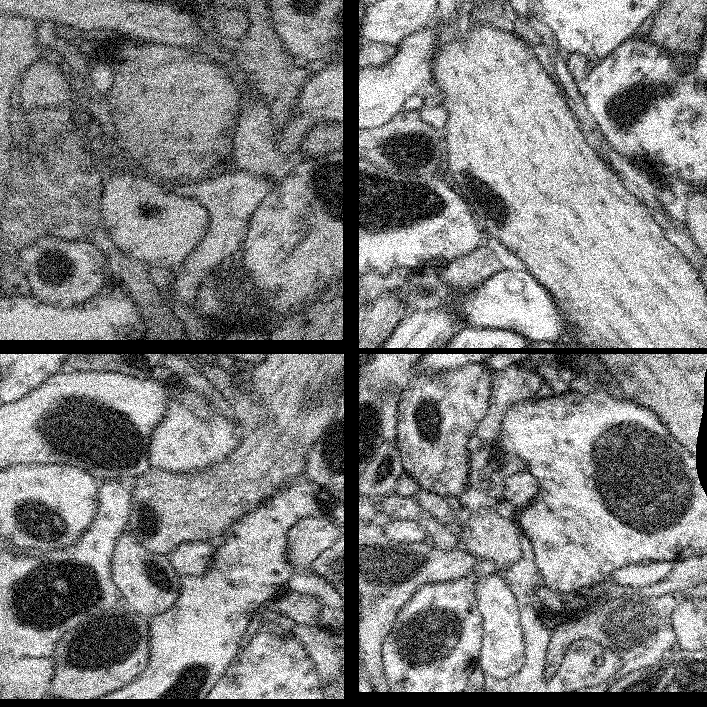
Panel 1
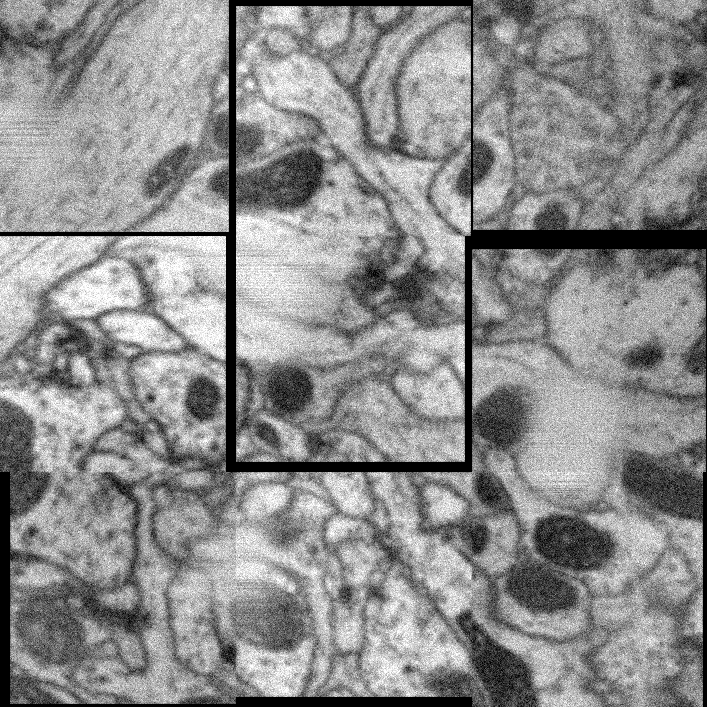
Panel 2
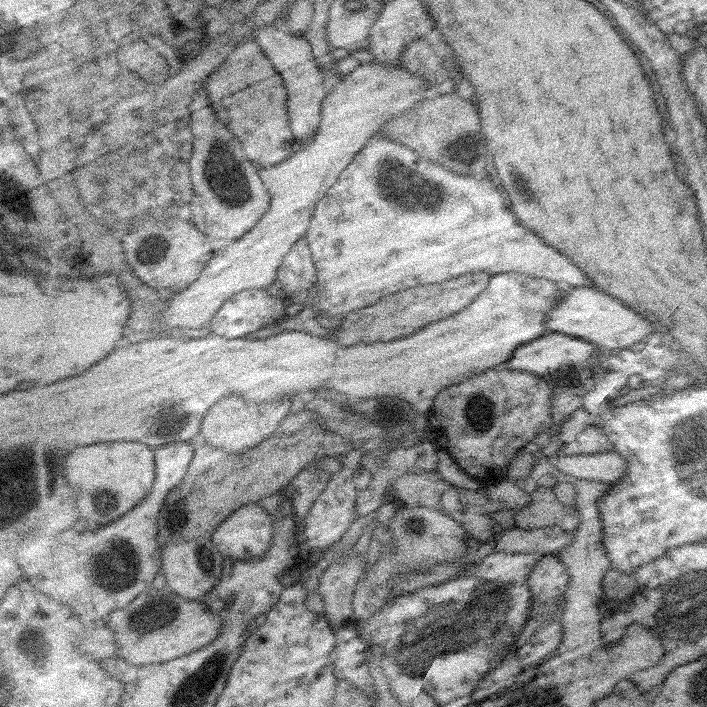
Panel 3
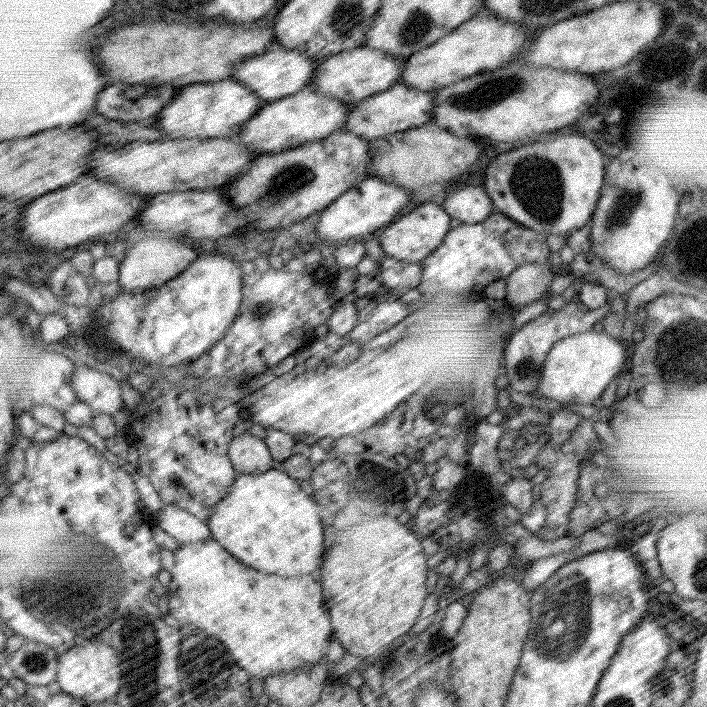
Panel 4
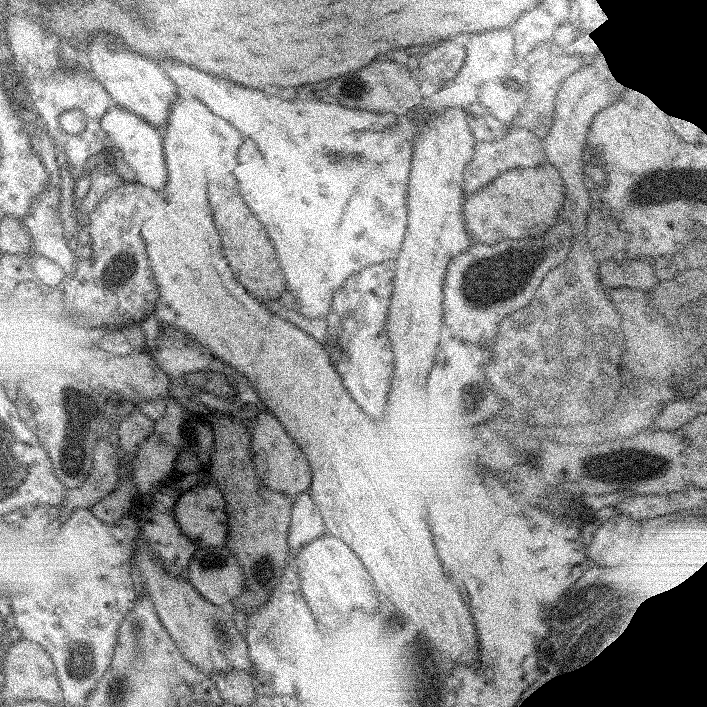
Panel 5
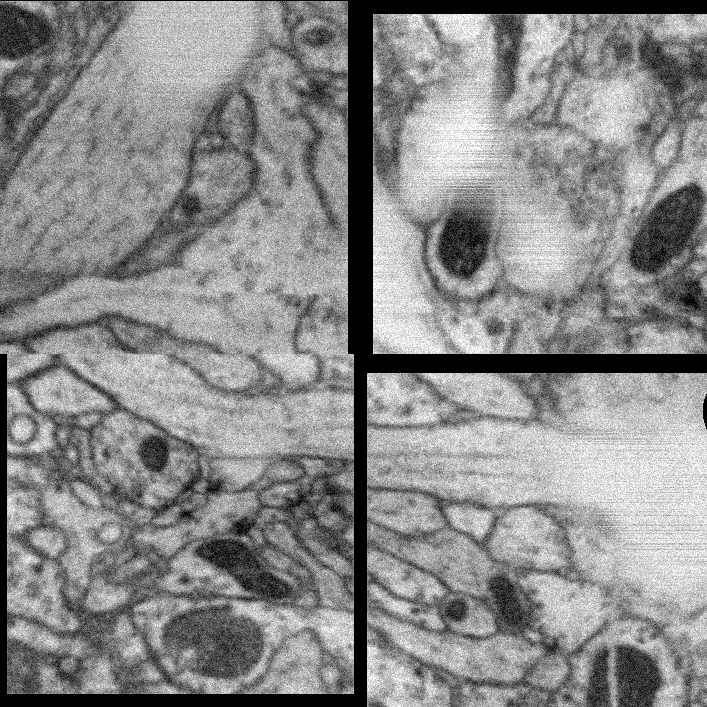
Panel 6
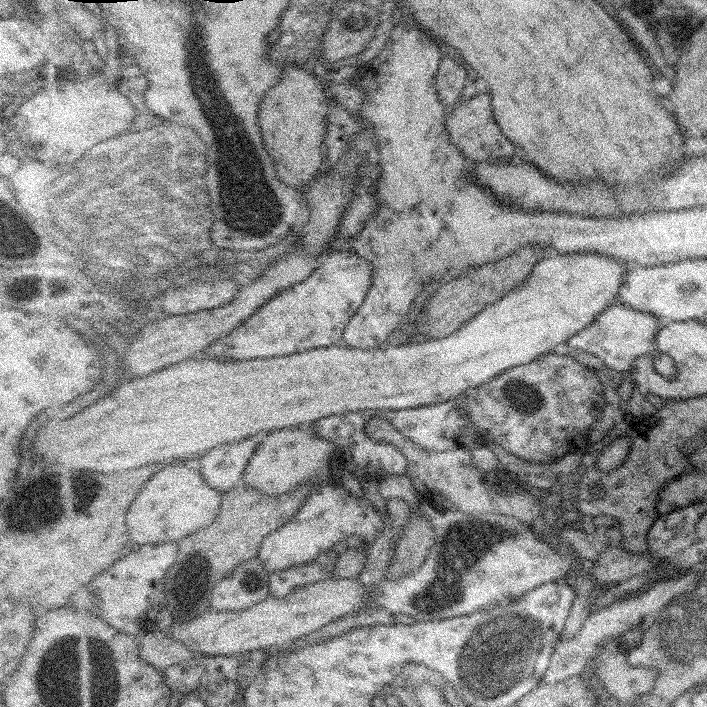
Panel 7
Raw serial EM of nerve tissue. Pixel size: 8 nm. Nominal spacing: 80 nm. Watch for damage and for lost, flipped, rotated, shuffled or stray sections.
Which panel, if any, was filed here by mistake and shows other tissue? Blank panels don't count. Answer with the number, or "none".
4

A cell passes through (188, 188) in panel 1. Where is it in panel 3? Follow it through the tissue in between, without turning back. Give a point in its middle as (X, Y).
(361, 105)

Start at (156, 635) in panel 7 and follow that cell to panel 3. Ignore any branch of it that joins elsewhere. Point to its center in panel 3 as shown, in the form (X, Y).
(100, 643)

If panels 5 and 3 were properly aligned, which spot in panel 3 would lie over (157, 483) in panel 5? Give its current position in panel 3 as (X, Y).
(302, 539)

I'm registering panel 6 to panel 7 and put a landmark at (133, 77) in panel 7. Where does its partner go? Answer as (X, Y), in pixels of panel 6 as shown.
(563, 62)

